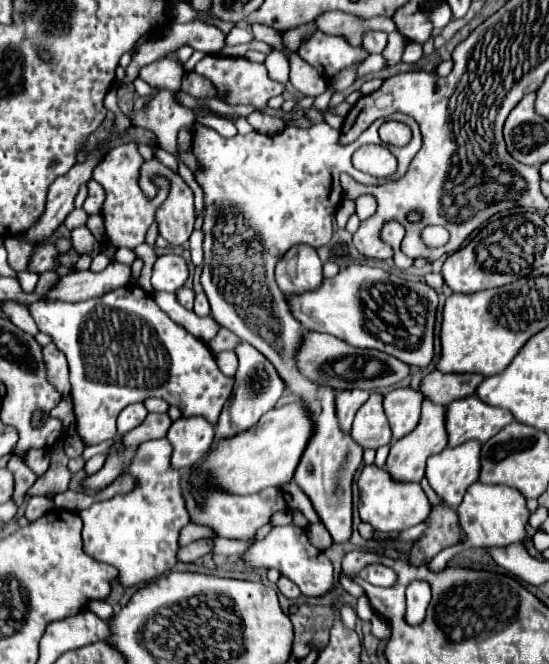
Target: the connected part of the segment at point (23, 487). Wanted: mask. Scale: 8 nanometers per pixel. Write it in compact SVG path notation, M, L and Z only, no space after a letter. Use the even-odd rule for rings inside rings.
M11 455L7 468L13 473L15 480L13 500L16 506L20 507L27 490L34 484L38 477L15 455Z

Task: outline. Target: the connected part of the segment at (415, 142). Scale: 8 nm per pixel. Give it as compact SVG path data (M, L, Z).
M392 114L392 120L398 120L398 122L404 122L406 126L410 126L412 130L412 140L404 146L404 148L392 148L392 154L398 158L398 170L396 170L396 178L402 178L408 170L408 164L412 162L412 158L416 156L416 152L420 150L420 144L422 144L422 136L420 136L420 128L418 124L406 116L406 114Z

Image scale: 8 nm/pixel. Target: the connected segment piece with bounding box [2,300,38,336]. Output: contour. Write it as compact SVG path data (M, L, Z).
M4 300L4 302L2 302L2 312L4 312L6 318L8 318L14 326L18 326L20 330L24 330L24 332L28 332L28 334L32 334L32 336L38 334L38 326L36 326L36 322L32 320L26 304L20 304L20 302L16 302L16 300Z

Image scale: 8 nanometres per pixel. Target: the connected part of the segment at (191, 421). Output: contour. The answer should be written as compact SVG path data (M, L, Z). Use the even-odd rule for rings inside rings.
M182 416L172 422L166 438L174 446L172 468L188 470L192 468L214 442L214 426L202 416Z

